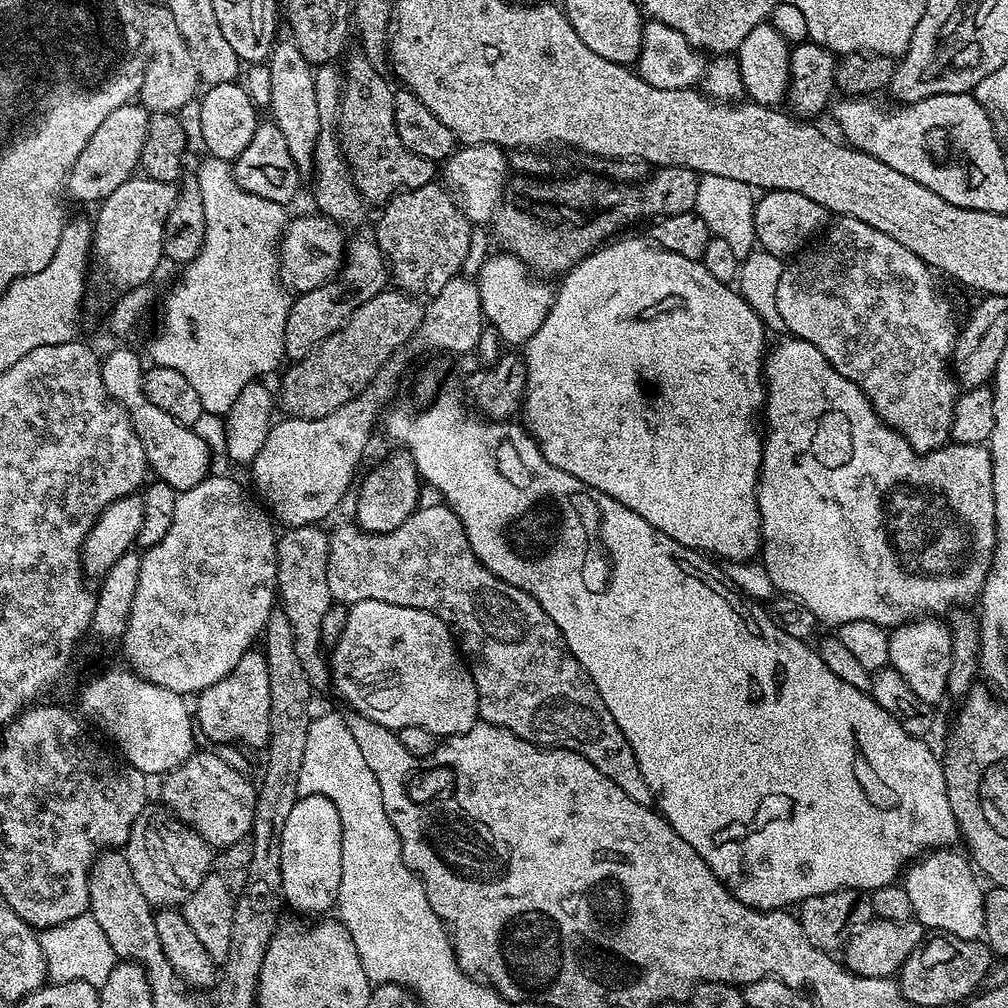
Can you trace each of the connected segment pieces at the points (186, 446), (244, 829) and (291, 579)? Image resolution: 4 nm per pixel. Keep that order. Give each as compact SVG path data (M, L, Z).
M116 348L100 362L102 386L119 402L128 413L134 426L134 434L138 434L138 442L142 442L142 450L146 450L146 458L151 475L155 479L166 482L176 493L182 493L198 486L210 474L214 459L207 442L196 434L191 427L179 424L166 410L158 410L144 394L145 365L140 365L140 356L132 348Z
M196 750L188 760L182 762L163 777L164 785L160 788L163 807L176 819L194 829L213 850L223 850L245 839L252 831L254 806L256 805L257 785L238 774L232 766L216 756L215 751L201 752Z
M316 524L298 525L296 527L289 527L283 535L276 541L276 587L278 589L278 604L279 607L286 614L286 618L290 618L290 630L294 630L294 650L298 653L298 662L302 662L302 670L306 670L308 675L308 681L313 686L313 689L320 690L320 688L329 687L332 684L332 670L330 667L329 657L326 655L326 648L320 642L321 635L321 623L322 618L325 617L326 612L334 606L332 595L330 594L330 586L326 582L326 566L328 565L328 537L327 531L323 532L323 527L317 526Z

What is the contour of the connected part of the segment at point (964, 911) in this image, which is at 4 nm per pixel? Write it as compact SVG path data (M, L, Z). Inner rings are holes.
M952 848L932 849L932 851L914 860L905 869L902 886L909 895L910 902L913 903L914 918L925 929L934 932L954 933L956 937L967 940L981 939L984 935L985 926L985 891L976 878L978 874L971 861L963 853L960 855L954 851L956 850Z

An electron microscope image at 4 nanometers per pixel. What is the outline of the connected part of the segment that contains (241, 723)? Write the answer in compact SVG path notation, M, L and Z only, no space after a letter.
M250 650L224 680L203 688L195 697L194 720L213 742L263 749L270 726L270 674L259 651Z

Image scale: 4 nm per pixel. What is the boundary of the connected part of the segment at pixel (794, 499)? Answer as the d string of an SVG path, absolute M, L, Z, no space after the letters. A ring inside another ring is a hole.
M787 338L767 349L764 358L766 381L766 427L762 432L764 457L760 463L760 483L756 485L760 511L760 538L762 563L777 593L792 596L810 606L821 625L839 626L846 622L874 622L886 629L929 614L944 614L957 606L968 606L980 595L986 574L992 568L996 545L996 518L994 516L994 486L992 485L992 453L983 444L957 444L949 442L932 452L915 452L893 428L880 419L866 394L850 378L842 378L830 362L810 342Z

